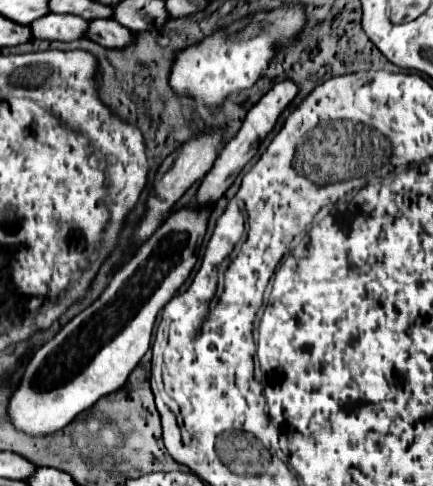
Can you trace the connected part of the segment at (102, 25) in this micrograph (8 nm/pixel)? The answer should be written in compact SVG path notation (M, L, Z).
M92 20L86 38L104 48L128 48L136 42L136 32L120 26L116 20Z

